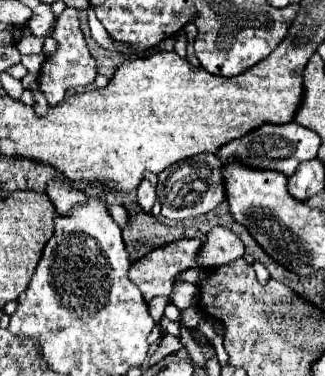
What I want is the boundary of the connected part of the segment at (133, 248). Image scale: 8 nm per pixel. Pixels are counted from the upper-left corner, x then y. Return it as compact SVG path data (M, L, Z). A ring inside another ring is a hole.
M140 206L130 208L130 224L122 232L124 232L126 248L130 252L132 262L142 258L150 250L164 246L166 242L174 242L180 238L200 238L202 240L202 236L204 236L196 228L186 228L186 226L170 228L170 226L158 222L152 214L146 214Z

